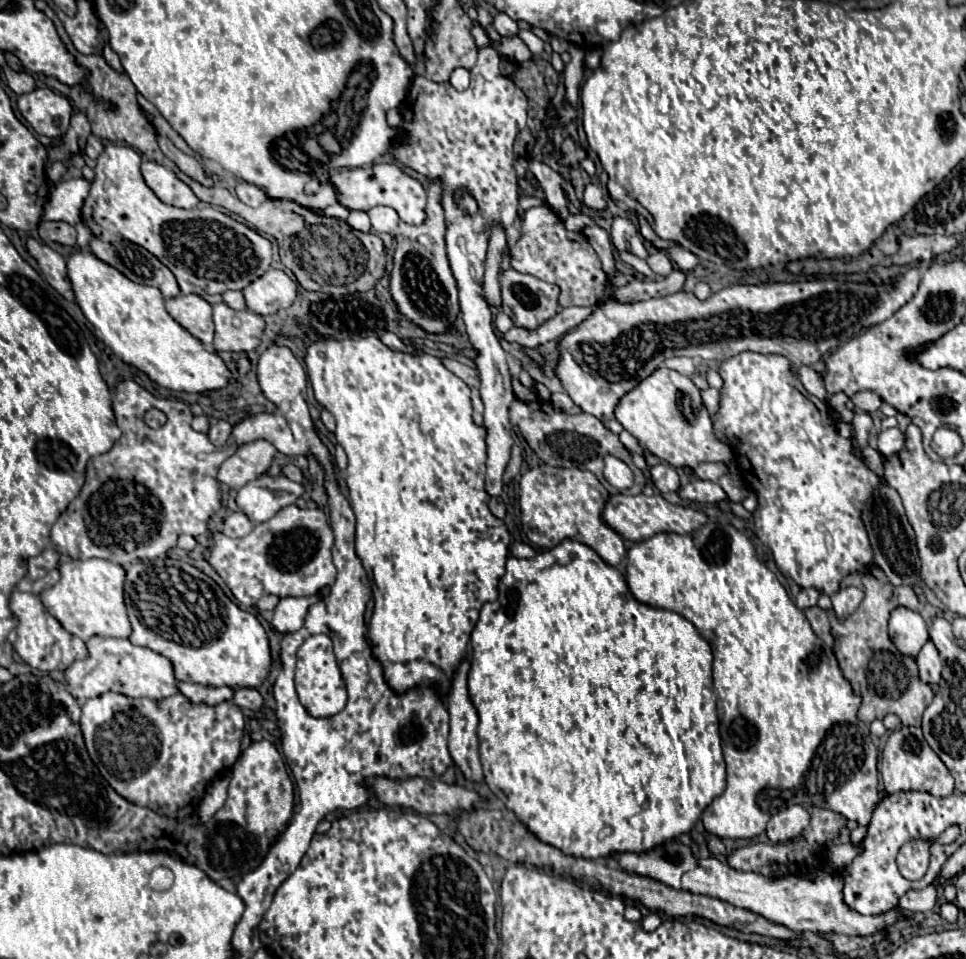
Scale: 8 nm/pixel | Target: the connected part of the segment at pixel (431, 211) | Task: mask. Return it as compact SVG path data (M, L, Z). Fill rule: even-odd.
M432 182L428 188L426 220L420 226L408 226L388 206L376 206L368 210L372 228L376 232L388 232L396 238L394 268L390 274L390 294L400 314L428 334L448 334L458 318L458 288L448 266L444 244L444 214L440 206L440 184Z

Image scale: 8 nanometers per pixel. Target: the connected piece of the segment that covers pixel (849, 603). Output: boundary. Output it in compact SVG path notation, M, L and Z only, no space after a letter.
M842 588L832 596L832 608L838 618L846 618L858 608L862 598L864 598L864 592L860 592L860 588Z

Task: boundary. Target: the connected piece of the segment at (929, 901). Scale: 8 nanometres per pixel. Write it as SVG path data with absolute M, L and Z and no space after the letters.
M928 884L928 888L924 890L906 892L900 898L900 908L910 910L910 912L928 912L928 910L934 910L936 900L938 900L938 886Z

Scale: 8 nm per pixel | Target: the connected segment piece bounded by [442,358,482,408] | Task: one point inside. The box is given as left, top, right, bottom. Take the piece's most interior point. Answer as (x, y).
(470, 375)

